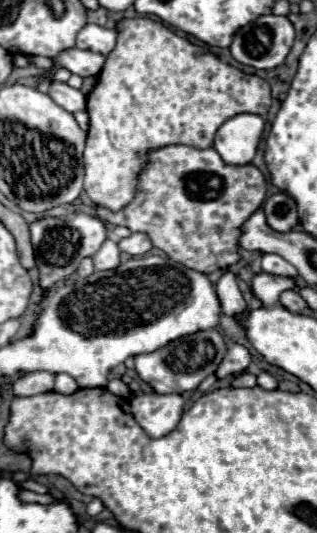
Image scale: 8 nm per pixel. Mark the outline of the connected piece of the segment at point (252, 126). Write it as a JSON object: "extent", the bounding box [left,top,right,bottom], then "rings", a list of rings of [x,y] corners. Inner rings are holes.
{"extent":[213,115,263,165],"rings":[[[235,115],[219,127],[213,147],[227,165],[247,165],[257,153],[261,133],[263,119],[259,115]]]}

